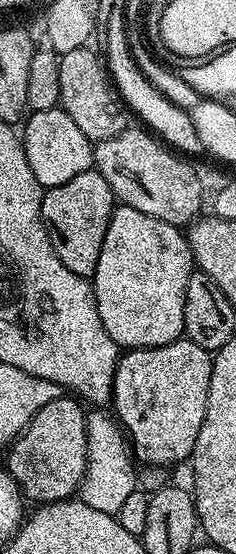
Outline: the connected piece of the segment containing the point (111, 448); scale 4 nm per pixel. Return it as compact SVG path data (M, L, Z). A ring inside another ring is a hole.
M89 409L85 412L87 425L87 469L79 488L81 502L116 517L119 508L125 504L132 491L138 490L137 471L134 456L127 442L127 436L116 418L105 409Z

